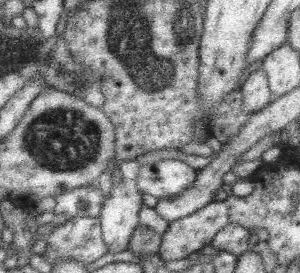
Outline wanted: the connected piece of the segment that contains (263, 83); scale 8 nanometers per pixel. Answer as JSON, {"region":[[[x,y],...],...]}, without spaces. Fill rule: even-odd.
{"region":[[[263,67],[250,73],[245,82],[240,86],[242,92],[242,109],[247,113],[263,110],[271,101],[273,94]]]}

